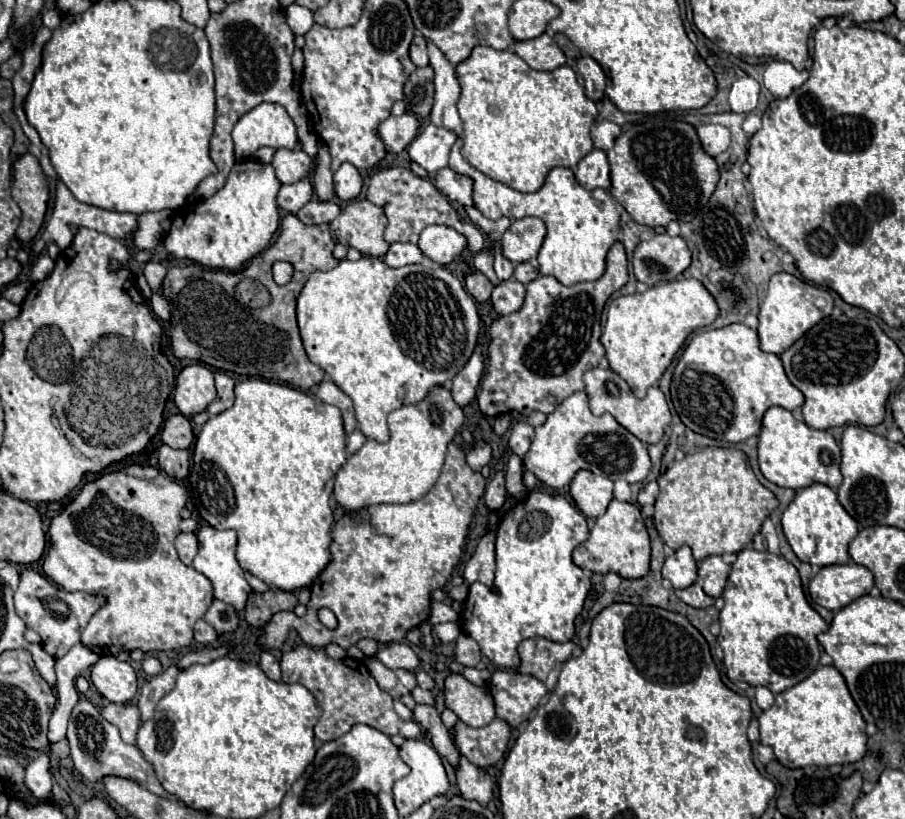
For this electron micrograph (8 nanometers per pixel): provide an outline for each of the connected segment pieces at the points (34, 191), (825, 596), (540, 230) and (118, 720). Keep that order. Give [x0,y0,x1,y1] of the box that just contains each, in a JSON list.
[[12,154,50,242],[808,562,874,612],[502,218,546,262],[102,704,140,744]]

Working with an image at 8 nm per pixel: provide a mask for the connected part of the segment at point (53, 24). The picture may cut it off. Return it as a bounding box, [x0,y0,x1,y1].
[42,10,60,30]

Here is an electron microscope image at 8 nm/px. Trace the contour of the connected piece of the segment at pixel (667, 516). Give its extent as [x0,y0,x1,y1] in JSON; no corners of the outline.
[654,448,778,560]

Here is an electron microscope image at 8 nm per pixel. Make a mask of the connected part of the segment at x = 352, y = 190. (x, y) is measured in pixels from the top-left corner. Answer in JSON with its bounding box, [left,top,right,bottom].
[334,162,362,202]

